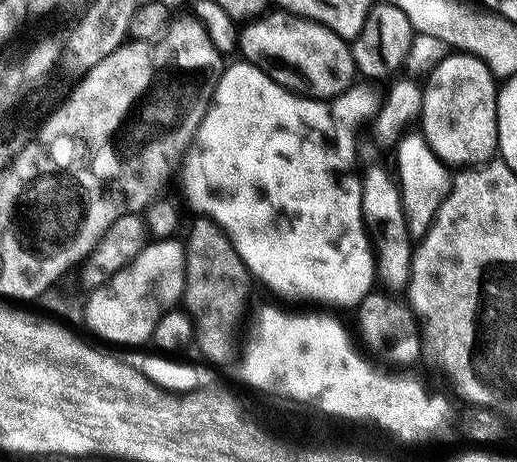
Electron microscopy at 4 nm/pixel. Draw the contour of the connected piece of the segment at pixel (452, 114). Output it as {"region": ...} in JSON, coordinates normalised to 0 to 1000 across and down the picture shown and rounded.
{"region":[[[865,113],[818,186],[814,288],[851,346],[872,364],[909,364],[940,351],[965,314],[957,214],[961,171],[923,119]]]}

